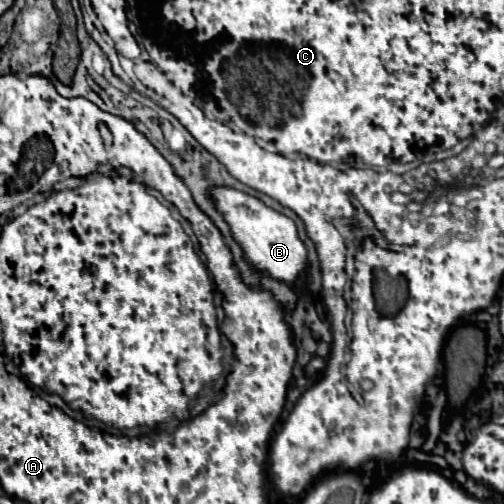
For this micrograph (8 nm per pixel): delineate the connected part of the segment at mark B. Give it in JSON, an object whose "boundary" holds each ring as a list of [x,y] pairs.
{"boundary":[[[220,186],[220,188],[212,188],[210,192],[216,200],[216,208],[224,214],[238,242],[246,242],[246,254],[252,266],[276,280],[296,284],[306,266],[306,246],[298,238],[296,224],[288,216],[262,204],[258,198],[238,192],[234,188]]]}

